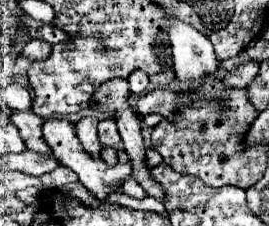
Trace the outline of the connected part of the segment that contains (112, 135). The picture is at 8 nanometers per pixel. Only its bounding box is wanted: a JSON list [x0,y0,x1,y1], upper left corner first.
[99,119,121,147]

